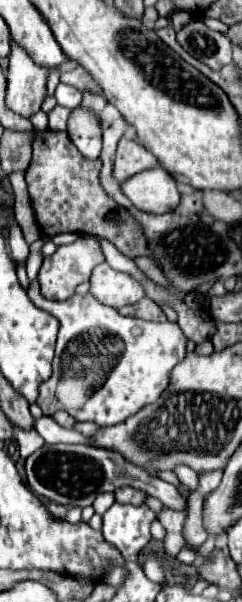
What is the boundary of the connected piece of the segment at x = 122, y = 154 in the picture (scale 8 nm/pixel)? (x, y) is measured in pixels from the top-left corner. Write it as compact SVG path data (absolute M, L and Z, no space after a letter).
M119 140L119 148L117 148L117 158L115 158L115 168L113 168L113 176L119 182L129 180L133 174L139 174L143 170L161 166L157 162L157 156L149 154L149 150L145 150L143 146L139 146L139 142L135 140Z

